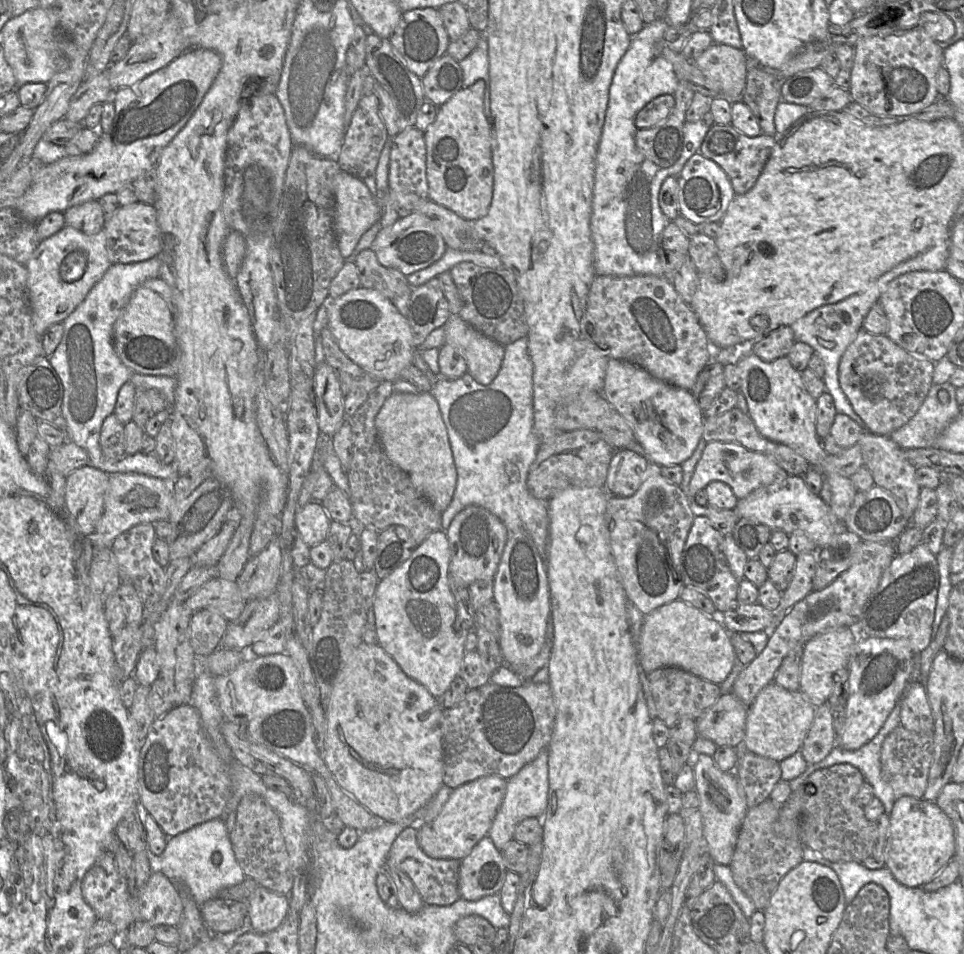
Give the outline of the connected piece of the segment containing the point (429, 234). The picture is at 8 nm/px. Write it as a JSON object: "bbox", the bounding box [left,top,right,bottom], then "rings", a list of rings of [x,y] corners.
{"bbox":[371,212,447,276],"rings":[[[400,212],[400,217],[394,224],[380,228],[371,245],[381,265],[397,269],[405,276],[432,265],[443,256],[447,248],[431,221],[417,212]]]}

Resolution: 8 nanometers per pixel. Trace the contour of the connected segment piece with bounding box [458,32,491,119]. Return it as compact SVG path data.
M483 32L476 48L458 62L463 75L463 88L473 85L477 80L486 82L484 112L491 119L488 45Z

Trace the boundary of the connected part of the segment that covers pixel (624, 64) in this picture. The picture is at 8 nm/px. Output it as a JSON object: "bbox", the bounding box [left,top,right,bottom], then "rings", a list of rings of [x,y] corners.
{"bbox":[590,19,709,277],"rings":[[[665,19],[644,24],[643,28],[631,39],[631,44],[619,61],[612,78],[609,90],[609,102],[596,156],[594,187],[592,198],[592,213],[590,229],[594,243],[593,266],[596,275],[628,277],[635,275],[656,275],[671,277],[664,271],[659,255],[661,235],[668,223],[659,206],[658,195],[664,180],[669,176],[678,176],[686,162],[697,152],[709,131],[703,120],[685,122],[683,126],[683,148],[678,160],[670,167],[663,168],[647,159],[636,147],[635,125],[637,113],[654,98],[674,95],[679,79],[671,62],[661,55],[661,45],[664,44],[664,33],[669,27]]]}

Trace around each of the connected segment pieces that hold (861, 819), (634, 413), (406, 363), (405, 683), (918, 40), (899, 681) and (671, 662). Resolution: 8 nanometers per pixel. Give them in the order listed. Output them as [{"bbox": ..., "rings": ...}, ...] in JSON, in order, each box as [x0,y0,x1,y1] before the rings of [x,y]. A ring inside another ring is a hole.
[{"bbox":[792,764,869,862],"rings":[[[836,764],[809,775],[792,791],[801,800],[799,839],[804,847],[811,848],[831,862],[863,861],[865,829],[869,820],[864,810],[855,802],[856,794],[866,780],[862,773],[850,764]]]},{"bbox":[601,359,704,466],"rings":[[[609,359],[601,394],[630,424],[636,441],[643,447],[650,462],[659,466],[681,465],[692,456],[702,439],[704,411],[694,400],[692,392],[658,380],[644,368],[632,362]]]},{"bbox":[322,287,417,382],"rings":[[[359,287],[334,300],[331,300],[331,298],[326,299],[322,306],[328,308],[327,327],[337,340],[340,349],[349,359],[371,375],[383,381],[394,382],[400,379],[399,375],[403,369],[412,365],[417,347],[413,343],[410,325],[393,302],[378,291]]]},{"bbox":[321,643,444,822],"rings":[[[361,643],[347,660],[332,690],[326,709],[327,732],[323,747],[321,748],[325,765],[340,787],[371,813],[387,822],[400,821],[425,805],[443,785],[443,712],[444,709],[440,699],[434,697],[422,684],[408,677],[382,647]]]},{"bbox":[850,29,944,118],"rings":[[[925,29],[925,33],[920,33],[919,31],[896,31],[893,34],[887,36],[874,36],[868,37],[856,44],[854,47],[854,62],[851,69],[851,84],[850,84],[850,94],[852,96],[852,102],[857,102],[864,108],[866,108],[870,113],[878,116],[892,116],[899,118],[909,118],[915,115],[917,112],[933,104],[937,100],[939,93],[937,90],[936,76],[940,67],[943,65],[943,52],[944,50],[938,45],[937,42],[933,41]]]},{"bbox":[837,635,915,750],"rings":[[[859,635],[846,667],[849,672],[849,696],[844,727],[837,735],[837,747],[857,750],[879,732],[912,680],[915,656],[906,639]]]},{"bbox":[636,598,736,685],"rings":[[[679,598],[645,616],[636,648],[639,665],[647,674],[673,666],[718,685],[727,678],[736,661],[730,633],[719,617],[708,616]]]}]

